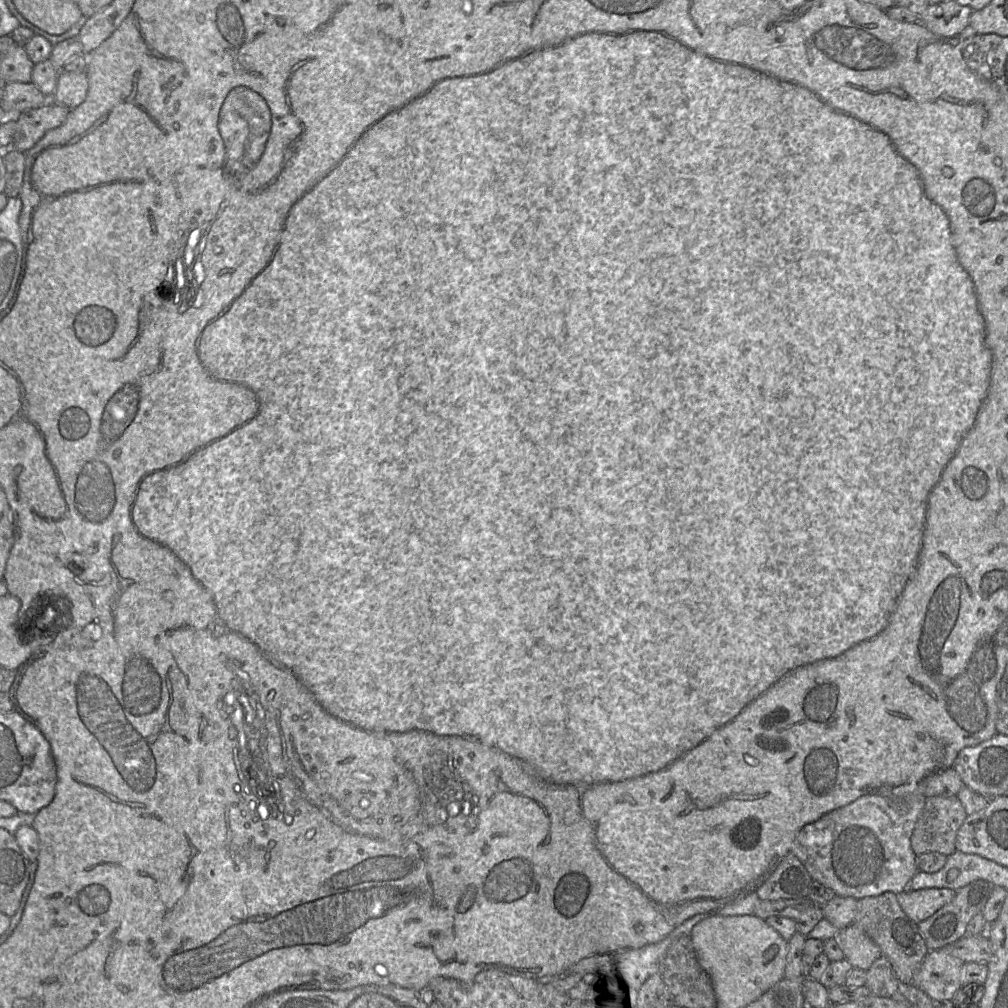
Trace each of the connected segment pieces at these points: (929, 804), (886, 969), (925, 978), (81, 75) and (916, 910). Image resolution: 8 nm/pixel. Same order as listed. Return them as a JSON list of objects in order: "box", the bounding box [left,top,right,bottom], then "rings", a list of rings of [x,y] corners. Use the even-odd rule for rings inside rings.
[{"box":[911,796,967,856],"rings":[[[957,796],[925,798],[911,836],[913,852],[917,856],[926,852],[939,852],[946,856],[954,853],[957,832],[967,816]]]},{"box":[865,956,900,998],"rings":[[[881,956],[875,960],[866,974],[865,986],[868,988],[870,995],[890,998],[896,997],[897,993],[900,993],[900,981],[886,957]]]},{"box":[913,949,963,1004],"rings":[[[946,949],[929,950],[914,976],[913,985],[926,993],[936,1004],[952,1000],[956,991],[963,986],[963,964],[962,960],[951,955]]]},{"box":[48,71,88,110],"rings":[[[60,71],[52,97],[48,101],[61,104],[69,110],[84,102],[88,91],[88,77],[86,71]]]},{"box":[897,888,955,924],"rings":[[[948,888],[906,889],[897,894],[897,899],[908,918],[918,924],[948,904],[954,895],[955,891]]]}]

